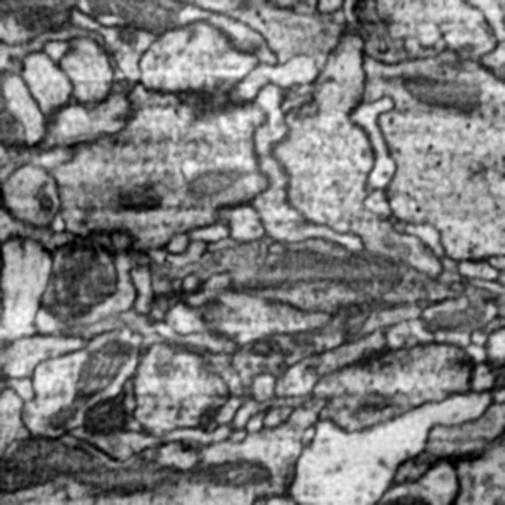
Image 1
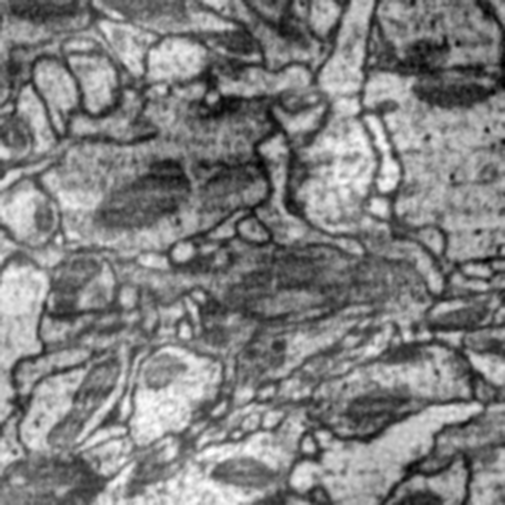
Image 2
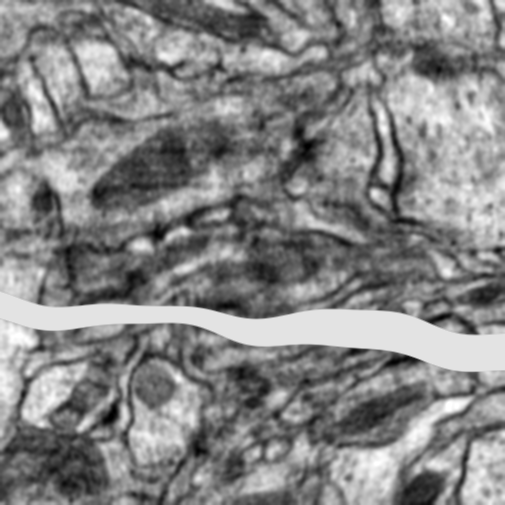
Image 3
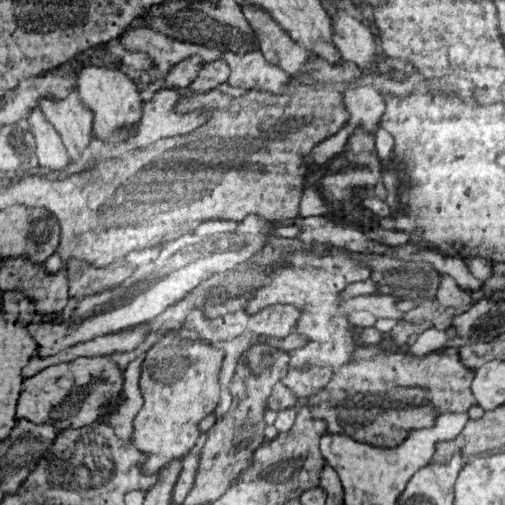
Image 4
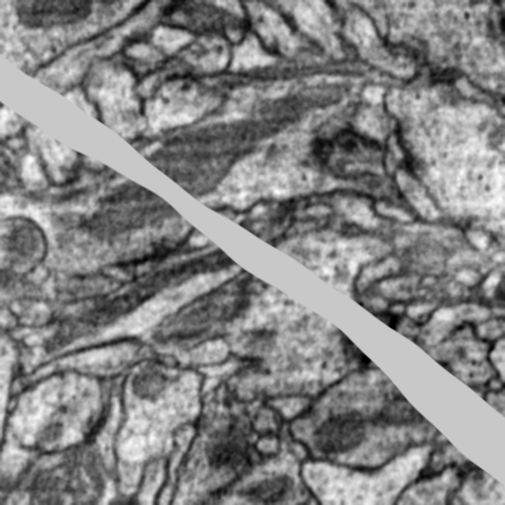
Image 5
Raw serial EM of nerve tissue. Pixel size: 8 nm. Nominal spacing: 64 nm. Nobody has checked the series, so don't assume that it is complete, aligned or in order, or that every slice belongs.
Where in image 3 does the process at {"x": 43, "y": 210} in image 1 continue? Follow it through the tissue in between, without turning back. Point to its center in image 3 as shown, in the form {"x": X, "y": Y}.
{"x": 19, "y": 204}

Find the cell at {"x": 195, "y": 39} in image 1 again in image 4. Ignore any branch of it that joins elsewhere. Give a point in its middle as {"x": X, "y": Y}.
{"x": 179, "y": 78}

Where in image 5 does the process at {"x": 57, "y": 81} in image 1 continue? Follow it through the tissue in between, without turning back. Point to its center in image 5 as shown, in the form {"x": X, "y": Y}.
{"x": 58, "y": 150}

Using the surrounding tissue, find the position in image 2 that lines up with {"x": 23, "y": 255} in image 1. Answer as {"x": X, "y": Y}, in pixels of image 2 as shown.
{"x": 23, "y": 265}

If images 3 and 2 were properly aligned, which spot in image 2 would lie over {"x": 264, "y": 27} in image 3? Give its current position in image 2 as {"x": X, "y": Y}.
{"x": 249, "y": 44}

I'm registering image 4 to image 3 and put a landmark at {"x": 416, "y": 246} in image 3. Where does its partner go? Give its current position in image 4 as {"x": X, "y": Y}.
{"x": 412, "y": 259}

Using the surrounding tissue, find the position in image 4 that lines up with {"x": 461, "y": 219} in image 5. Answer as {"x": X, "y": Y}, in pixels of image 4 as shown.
{"x": 456, "y": 240}

